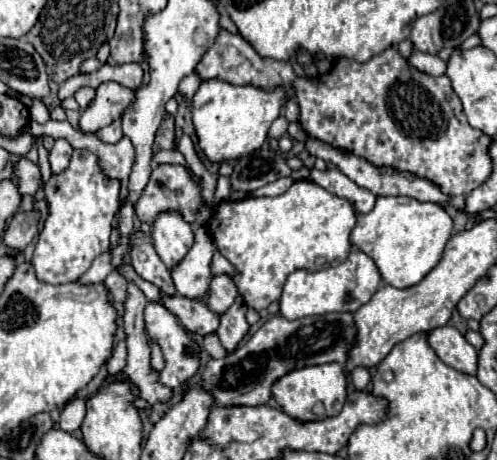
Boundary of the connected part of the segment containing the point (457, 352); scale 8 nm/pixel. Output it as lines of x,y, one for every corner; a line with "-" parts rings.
451,325
435,327
427,331
427,341
437,357
449,367
475,375
477,371
477,349

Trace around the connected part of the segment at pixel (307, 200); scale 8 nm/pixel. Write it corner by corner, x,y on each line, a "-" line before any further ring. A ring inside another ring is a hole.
303,179
295,181
279,197
245,197
241,201
225,201
219,207
215,207
215,213
205,227
215,237
219,253
237,267
239,275
233,279
237,281
239,293
245,297
249,307
261,311
281,297
283,283
287,275
293,273
295,269
319,271
345,261
351,251
349,235
355,223
357,223
357,213
349,199
341,199
339,195
323,189
321,185

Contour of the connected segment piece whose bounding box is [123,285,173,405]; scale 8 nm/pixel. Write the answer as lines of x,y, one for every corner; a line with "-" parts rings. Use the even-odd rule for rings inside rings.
129,285
127,291
129,291
129,297
125,301
125,315
123,315
125,333
127,333
127,367
123,371
139,387
139,397
141,399
149,401
151,405
155,403
167,403
173,397
173,389
171,387
165,387
159,381
159,371
155,371
151,367
151,347
149,347
149,341
147,341
145,323
143,323
143,309
145,309
147,301
145,301
145,297
141,297
141,291
135,285

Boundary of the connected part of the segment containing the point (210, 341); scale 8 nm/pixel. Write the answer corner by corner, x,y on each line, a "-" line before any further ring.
209,333
209,335
205,337
203,347
205,347
205,351
214,359
221,359
227,356
227,351
223,349
223,345
221,345
221,341
219,341
219,337
217,337
215,333

